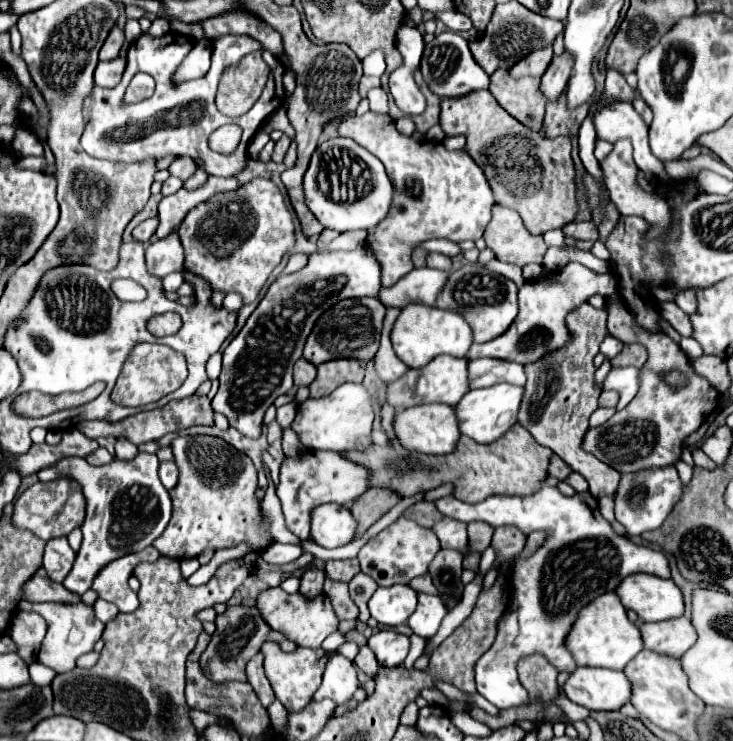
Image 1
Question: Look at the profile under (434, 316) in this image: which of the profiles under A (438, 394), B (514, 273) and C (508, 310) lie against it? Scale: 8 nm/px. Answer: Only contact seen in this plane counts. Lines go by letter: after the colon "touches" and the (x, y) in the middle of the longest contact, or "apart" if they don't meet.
A: touches (436, 357)
B: apart
C: touches (459, 315)

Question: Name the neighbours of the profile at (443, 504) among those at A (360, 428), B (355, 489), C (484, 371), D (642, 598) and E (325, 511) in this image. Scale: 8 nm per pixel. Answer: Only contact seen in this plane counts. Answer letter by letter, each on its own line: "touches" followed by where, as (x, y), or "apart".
A: apart
B: apart
C: apart
D: touches (640, 573)
E: apart

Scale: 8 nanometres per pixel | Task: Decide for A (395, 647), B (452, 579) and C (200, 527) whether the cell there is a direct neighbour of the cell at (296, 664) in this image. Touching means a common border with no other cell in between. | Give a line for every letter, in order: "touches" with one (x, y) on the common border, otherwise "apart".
A: apart
B: apart
C: apart

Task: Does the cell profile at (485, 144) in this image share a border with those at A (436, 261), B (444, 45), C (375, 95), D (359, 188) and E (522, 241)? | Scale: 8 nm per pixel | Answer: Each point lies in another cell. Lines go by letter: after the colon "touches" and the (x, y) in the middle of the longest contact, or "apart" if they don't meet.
A: apart
B: touches (465, 94)
C: apart
D: apart
E: touches (520, 218)

